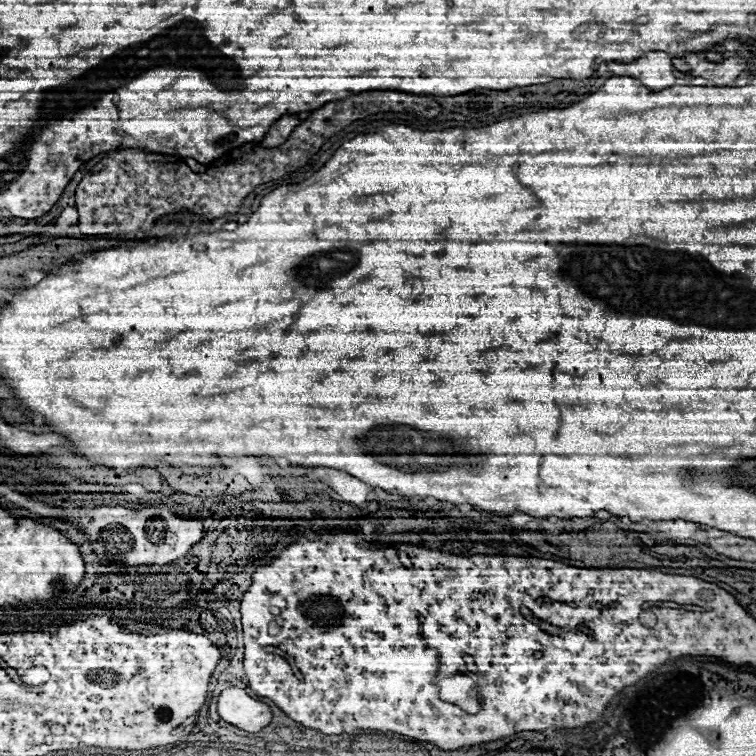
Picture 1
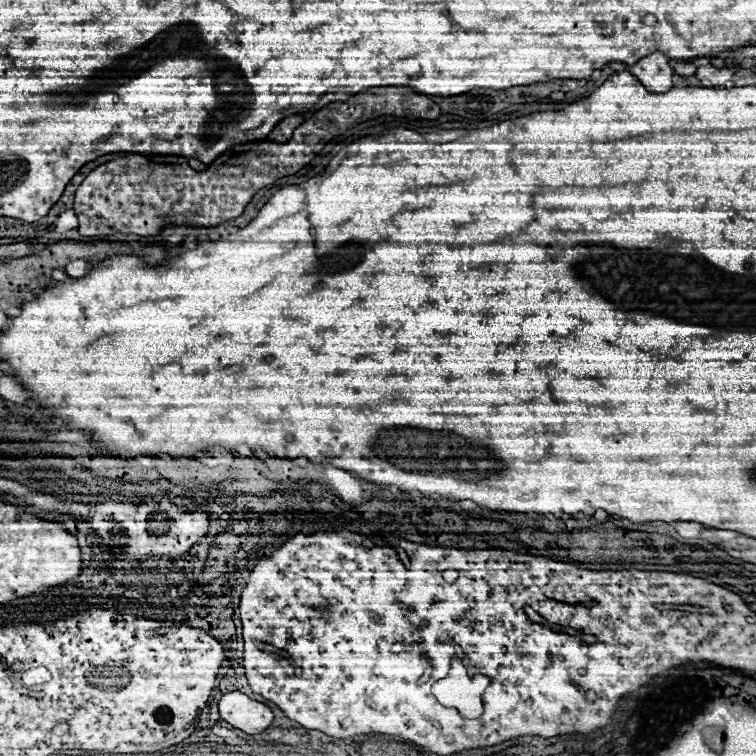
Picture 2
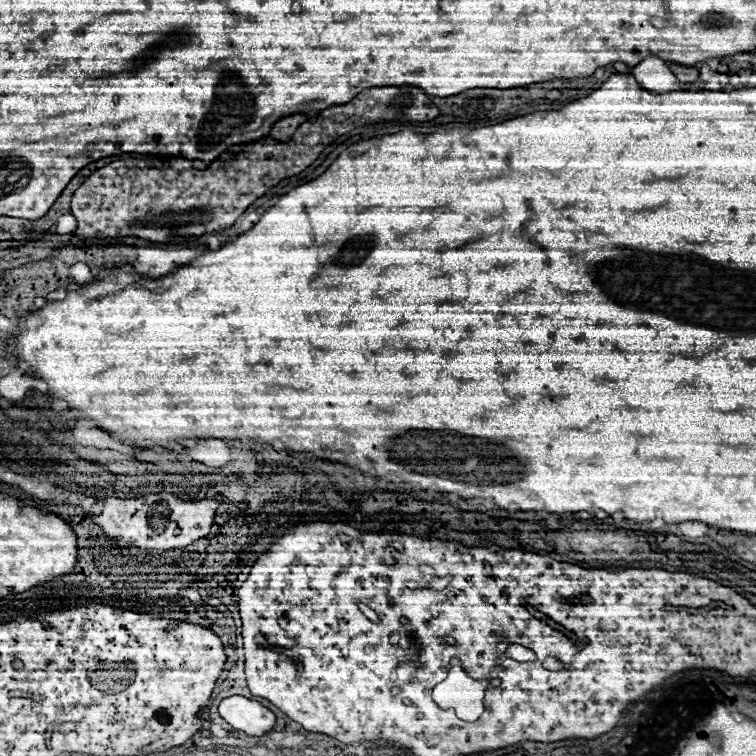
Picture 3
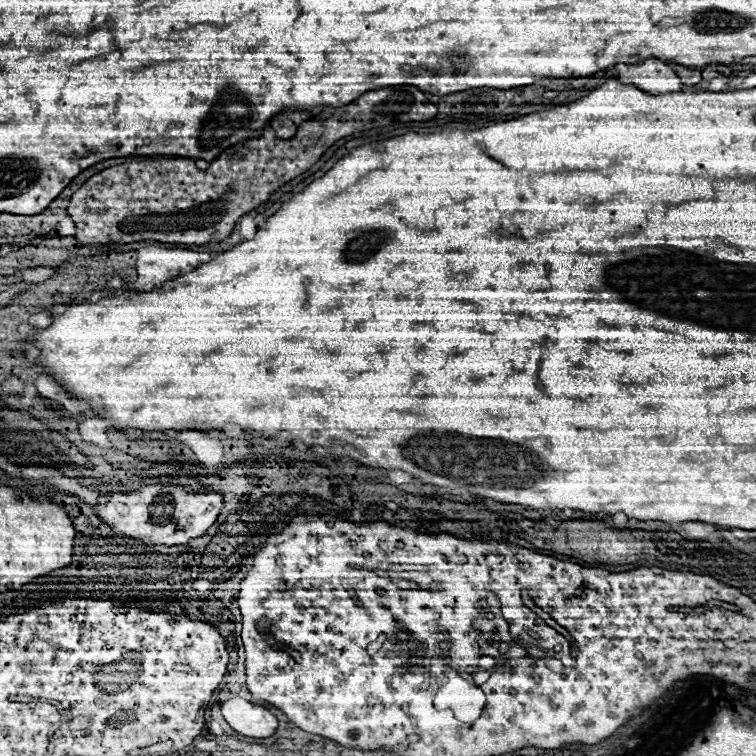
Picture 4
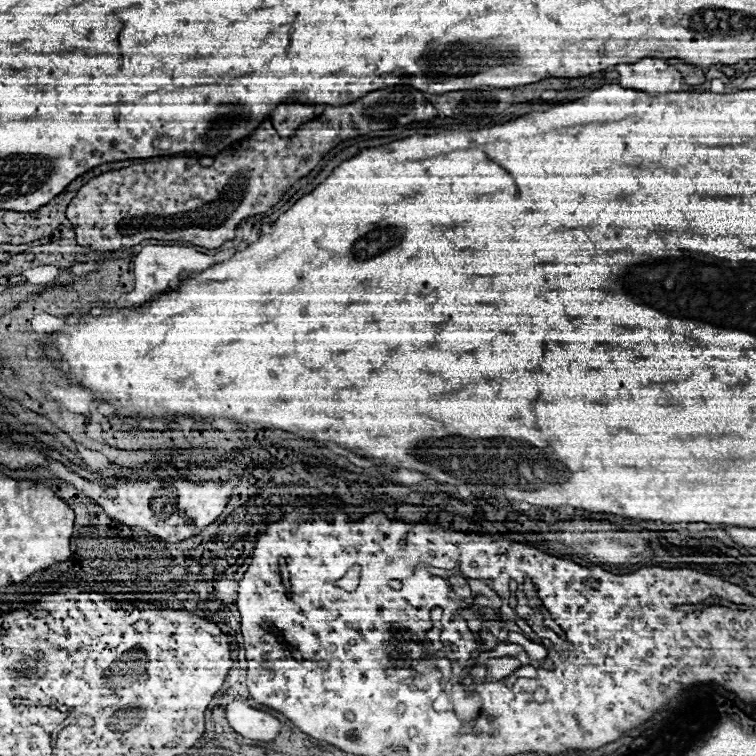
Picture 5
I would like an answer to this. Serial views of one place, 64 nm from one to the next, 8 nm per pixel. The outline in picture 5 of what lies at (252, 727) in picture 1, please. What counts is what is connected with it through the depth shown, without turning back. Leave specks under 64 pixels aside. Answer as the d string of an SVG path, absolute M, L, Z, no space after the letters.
M242 700L230 702L226 706L226 720L230 722L230 726L244 738L252 738L252 740L260 740L260 742L270 742L278 736L280 732L280 722L270 716L264 710L256 710L250 708L248 704L244 704Z

